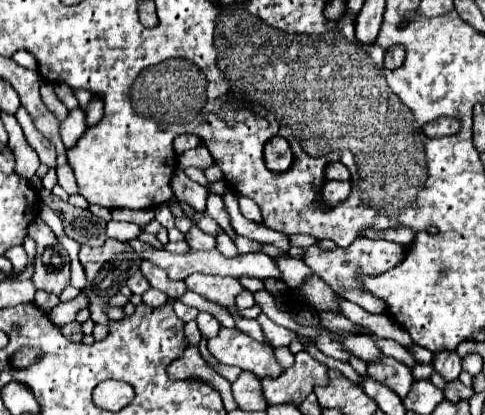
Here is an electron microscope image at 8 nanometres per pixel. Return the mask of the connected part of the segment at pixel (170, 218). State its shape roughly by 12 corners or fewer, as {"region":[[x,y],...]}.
{"region":[[160,205],[156,211],[156,221],[164,229],[174,227],[174,215],[168,205]]}

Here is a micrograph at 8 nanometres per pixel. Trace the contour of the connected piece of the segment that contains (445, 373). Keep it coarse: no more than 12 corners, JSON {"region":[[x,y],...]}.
{"region":[[456,351],[434,353],[432,365],[446,381],[462,371]]}

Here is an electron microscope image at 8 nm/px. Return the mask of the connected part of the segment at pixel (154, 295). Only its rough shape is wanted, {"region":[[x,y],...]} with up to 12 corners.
{"region":[[148,289],[142,301],[150,307],[160,307],[168,297],[162,291]]}

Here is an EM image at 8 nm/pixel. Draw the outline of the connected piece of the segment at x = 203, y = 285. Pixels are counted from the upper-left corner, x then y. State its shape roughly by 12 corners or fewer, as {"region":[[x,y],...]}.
{"region":[[190,275],[190,291],[236,309],[242,285],[234,277]]}

